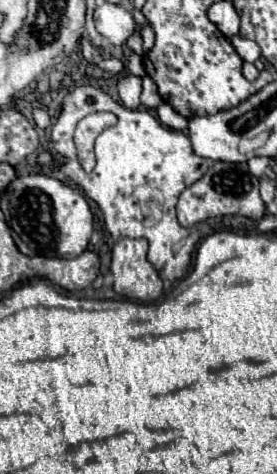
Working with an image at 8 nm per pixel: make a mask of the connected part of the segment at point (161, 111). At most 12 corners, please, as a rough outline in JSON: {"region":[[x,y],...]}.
{"region":[[169,104],[157,108],[161,124],[185,130],[189,120],[179,116]]}

